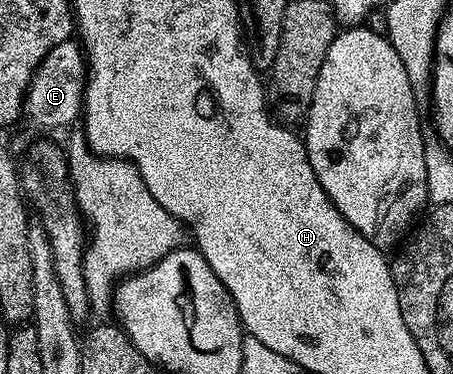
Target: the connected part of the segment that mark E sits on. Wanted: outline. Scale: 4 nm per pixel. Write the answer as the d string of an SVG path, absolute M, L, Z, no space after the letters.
M70 39L51 47L39 63L29 92L25 97L24 112L37 125L45 129L61 129L80 118L85 104L85 83L87 80L87 58L84 48L76 40Z

